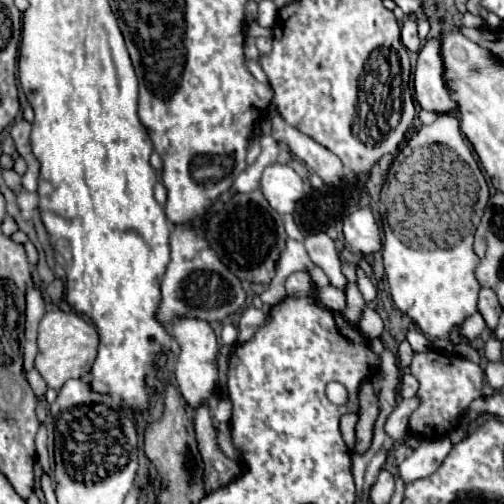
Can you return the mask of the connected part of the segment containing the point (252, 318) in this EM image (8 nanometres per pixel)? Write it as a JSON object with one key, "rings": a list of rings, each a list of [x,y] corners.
{"rings":[[[247,307],[239,319],[239,337],[237,337],[237,343],[245,343],[253,337],[253,333],[265,323],[267,315],[261,311],[261,309],[255,309],[255,307]]]}

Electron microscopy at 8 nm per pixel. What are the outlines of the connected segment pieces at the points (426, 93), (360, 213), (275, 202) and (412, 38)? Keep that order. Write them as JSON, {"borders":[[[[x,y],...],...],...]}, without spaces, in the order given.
{"borders":[[[[429,39],[419,51],[413,83],[421,109],[437,113],[457,111],[457,101],[451,97],[451,89],[447,89],[445,81],[441,39]]],[[[369,207],[357,208],[344,217],[343,235],[349,251],[371,255],[382,248],[381,231]]],[[[269,165],[263,171],[261,193],[277,213],[293,213],[295,203],[303,197],[303,181],[289,165]]],[[[405,19],[403,21],[401,41],[409,51],[419,51],[421,49],[421,39],[417,35],[417,21],[415,19]]]]}

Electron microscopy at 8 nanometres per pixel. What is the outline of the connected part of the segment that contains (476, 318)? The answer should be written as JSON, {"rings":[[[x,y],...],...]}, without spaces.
{"rings":[[[473,313],[473,315],[467,317],[465,323],[461,325],[461,333],[463,333],[467,339],[471,339],[471,341],[473,341],[483,329],[485,329],[485,321],[483,321],[481,313]]]}

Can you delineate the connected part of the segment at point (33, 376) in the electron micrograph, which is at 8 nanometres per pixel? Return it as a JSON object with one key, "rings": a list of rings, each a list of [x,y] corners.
{"rings":[[[35,369],[27,371],[27,373],[25,373],[25,377],[27,377],[27,381],[29,381],[29,385],[31,385],[33,393],[35,393],[35,397],[37,397],[37,399],[41,399],[41,397],[45,395],[45,391],[47,391],[47,383],[43,381],[43,377],[41,377]]]}

